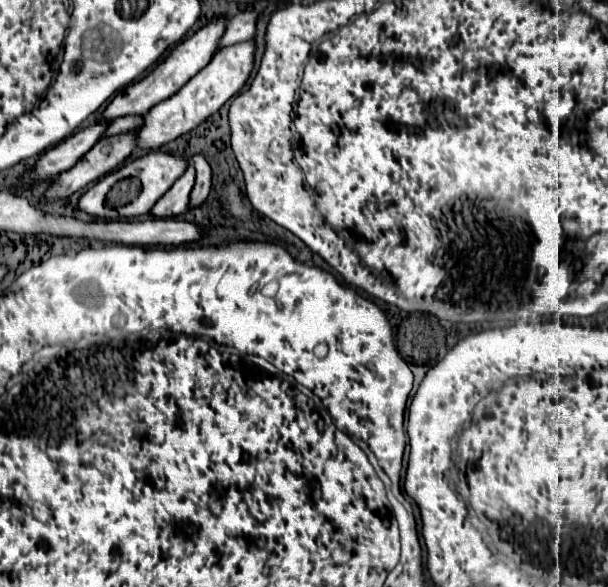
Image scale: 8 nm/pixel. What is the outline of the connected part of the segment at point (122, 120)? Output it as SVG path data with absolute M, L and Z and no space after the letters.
M120 116L118 120L114 120L114 124L108 126L104 136L112 136L112 134L118 134L118 132L128 132L136 124L142 124L142 118L138 118L138 116Z

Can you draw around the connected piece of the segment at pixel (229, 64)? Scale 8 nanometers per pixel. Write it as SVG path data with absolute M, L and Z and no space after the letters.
M246 40L242 44L232 44L230 48L220 48L206 68L202 68L174 96L162 100L162 104L156 104L144 116L144 126L138 134L138 148L144 148L144 150L160 148L162 144L194 130L200 122L204 122L210 114L214 114L226 100L230 100L234 94L238 94L242 90L242 86L246 84L246 80L250 78L250 72L254 68L254 54L256 54L254 40Z

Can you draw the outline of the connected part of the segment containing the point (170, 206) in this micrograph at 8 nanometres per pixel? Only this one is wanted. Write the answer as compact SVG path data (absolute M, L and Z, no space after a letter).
M188 166L188 170L174 182L174 186L154 204L152 214L156 218L172 218L184 214L190 206L190 192L194 188L194 180L196 180L194 166Z

